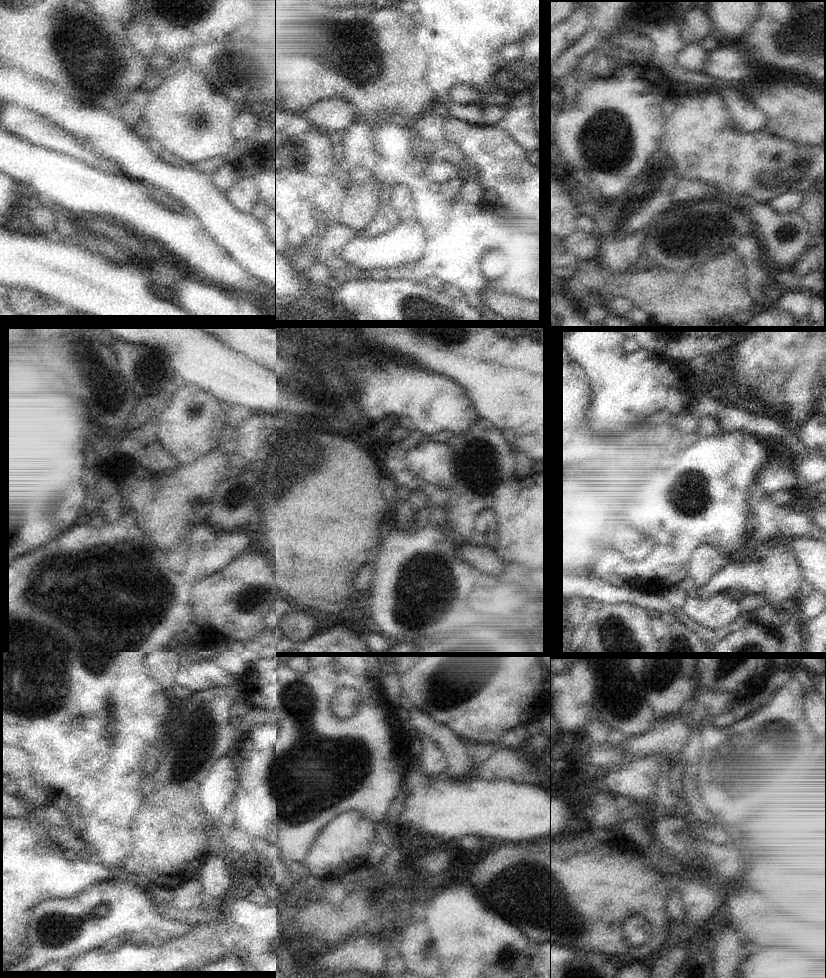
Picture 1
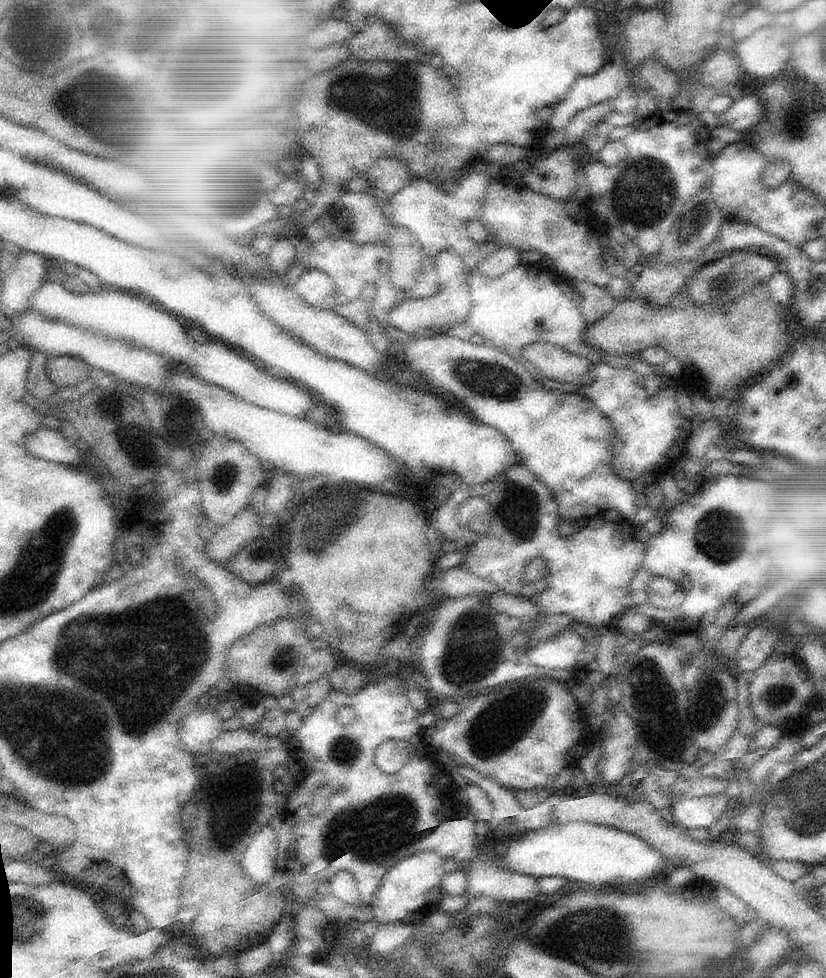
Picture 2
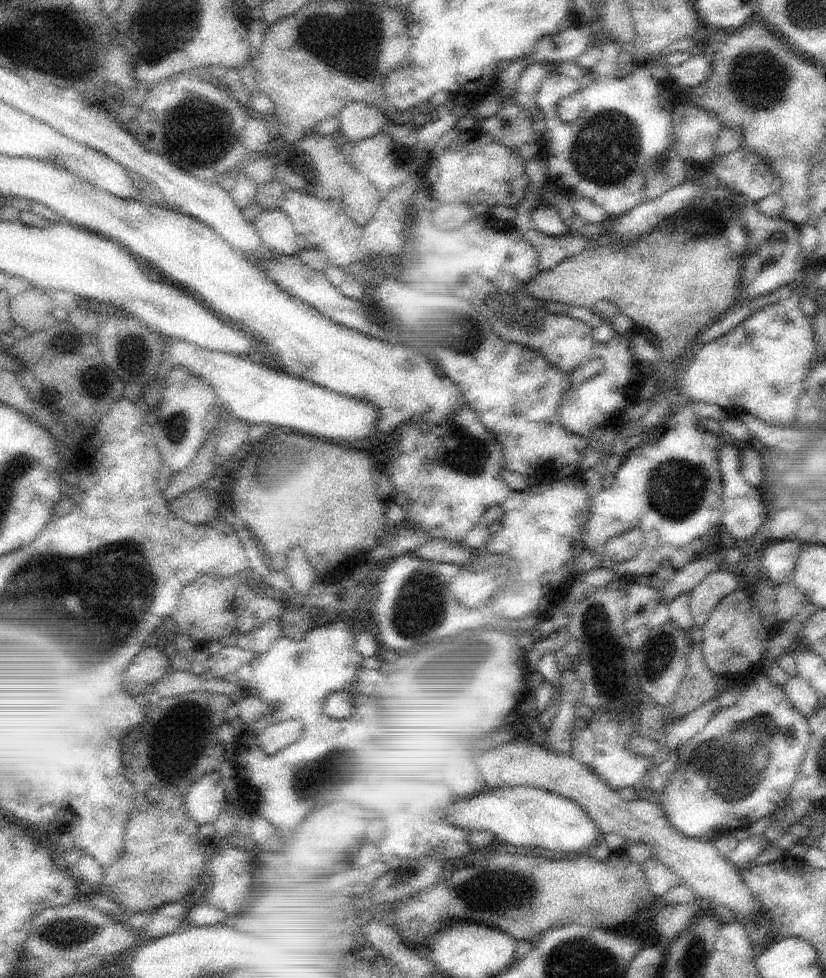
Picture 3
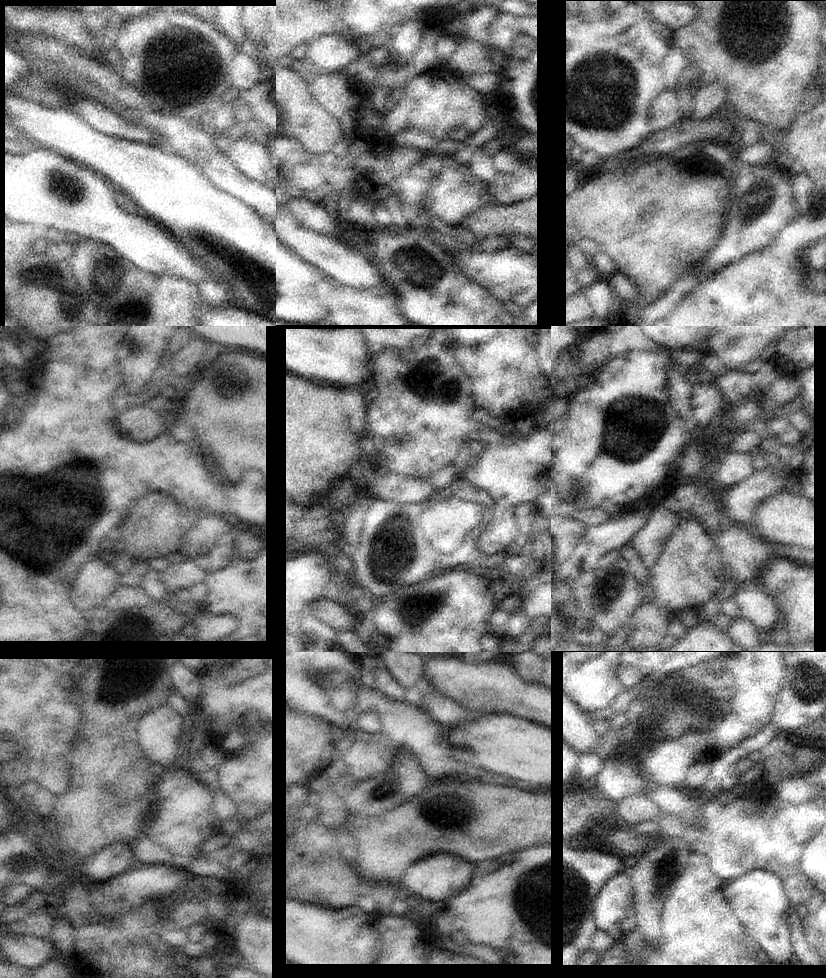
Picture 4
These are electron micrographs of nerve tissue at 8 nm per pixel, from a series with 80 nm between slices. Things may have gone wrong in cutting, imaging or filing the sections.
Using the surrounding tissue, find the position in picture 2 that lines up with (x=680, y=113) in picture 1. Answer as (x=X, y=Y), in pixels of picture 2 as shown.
(x=717, y=158)

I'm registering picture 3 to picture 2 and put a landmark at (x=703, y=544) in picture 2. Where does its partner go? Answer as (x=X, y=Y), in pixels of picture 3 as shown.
(x=660, y=496)

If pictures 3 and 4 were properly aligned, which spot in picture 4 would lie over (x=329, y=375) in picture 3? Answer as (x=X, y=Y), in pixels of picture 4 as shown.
(x=288, y=305)

